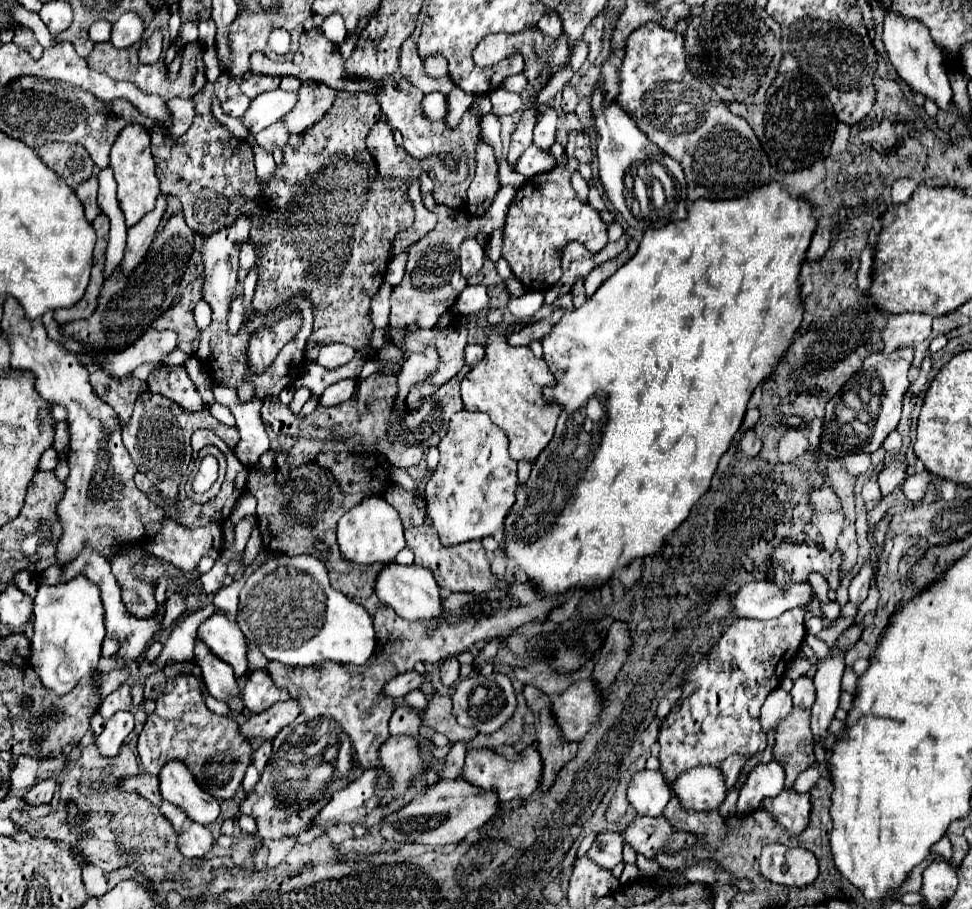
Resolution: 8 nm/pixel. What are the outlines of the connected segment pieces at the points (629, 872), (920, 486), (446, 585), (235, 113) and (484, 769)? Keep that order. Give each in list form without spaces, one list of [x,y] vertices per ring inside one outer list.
[[[626,864],[619,878],[619,881],[623,885],[630,885],[633,882],[635,882],[638,875],[639,875],[639,869],[635,864]]]
[[[927,471],[909,475],[909,477],[903,481],[903,493],[905,493],[905,497],[907,497],[909,501],[917,503],[917,501],[921,501],[921,497],[925,495],[929,483],[931,483],[931,477],[929,477]]]
[[[431,525],[408,529],[404,534],[406,546],[415,553],[415,563],[429,567],[441,589],[465,591],[465,593],[485,593],[495,587],[497,579],[491,571],[491,565],[487,561],[481,541],[469,541],[469,543],[461,543],[457,547],[441,547],[441,543],[437,539],[437,531]]]
[[[239,93],[239,95],[235,95],[223,103],[223,111],[229,117],[243,117],[243,113],[249,109],[249,105],[251,105],[251,99],[247,95]]]
[[[527,747],[519,753],[517,759],[507,759],[493,749],[469,749],[465,755],[465,781],[479,785],[481,789],[495,789],[499,793],[499,799],[513,801],[513,799],[527,799],[541,783],[543,773],[543,759],[541,753],[535,747]]]

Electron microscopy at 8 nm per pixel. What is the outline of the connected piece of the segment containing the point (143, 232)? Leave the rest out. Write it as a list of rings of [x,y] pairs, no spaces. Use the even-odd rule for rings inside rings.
[[[161,195],[157,199],[157,205],[151,213],[147,213],[137,225],[127,229],[127,247],[125,247],[125,257],[121,263],[121,273],[131,275],[133,269],[143,261],[155,233],[159,227],[159,221],[165,213],[165,197]]]

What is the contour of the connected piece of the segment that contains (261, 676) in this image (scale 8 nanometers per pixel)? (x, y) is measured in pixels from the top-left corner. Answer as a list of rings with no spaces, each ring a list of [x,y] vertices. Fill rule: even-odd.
[[[253,671],[247,677],[247,685],[243,691],[243,703],[251,713],[261,713],[269,709],[277,701],[287,701],[287,691],[275,687],[271,677],[265,671]]]

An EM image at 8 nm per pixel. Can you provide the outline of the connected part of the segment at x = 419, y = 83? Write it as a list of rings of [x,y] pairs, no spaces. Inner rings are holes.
[[[407,39],[401,47],[399,55],[399,71],[423,93],[433,93],[435,91],[435,79],[431,79],[425,69],[423,69],[423,59],[417,53],[417,45],[413,39]]]

